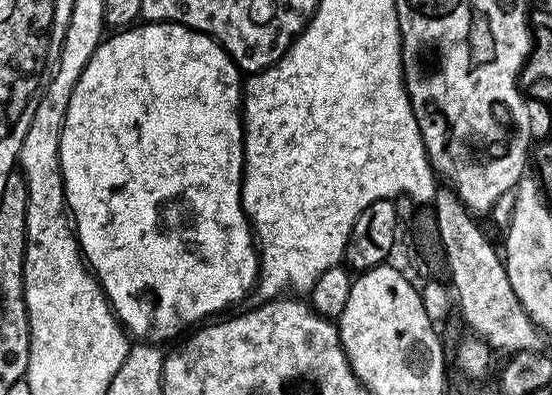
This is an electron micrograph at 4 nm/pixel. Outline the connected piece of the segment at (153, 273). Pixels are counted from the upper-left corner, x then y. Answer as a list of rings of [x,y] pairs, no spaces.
[[[140,23],[112,35],[114,36],[107,36],[98,44],[92,59],[88,59],[88,67],[84,67],[80,79],[76,79],[76,87],[72,87],[72,99],[68,99],[68,111],[64,115],[64,127],[60,135],[60,167],[66,192],[66,208],[88,267],[106,293],[123,329],[139,342],[173,342],[191,327],[207,319],[217,318],[230,311],[225,309],[240,304],[245,297],[249,298],[258,283],[258,246],[254,230],[250,227],[250,218],[242,209],[244,77],[238,64],[223,51],[213,37],[197,33],[195,29],[188,29],[182,24]]]

